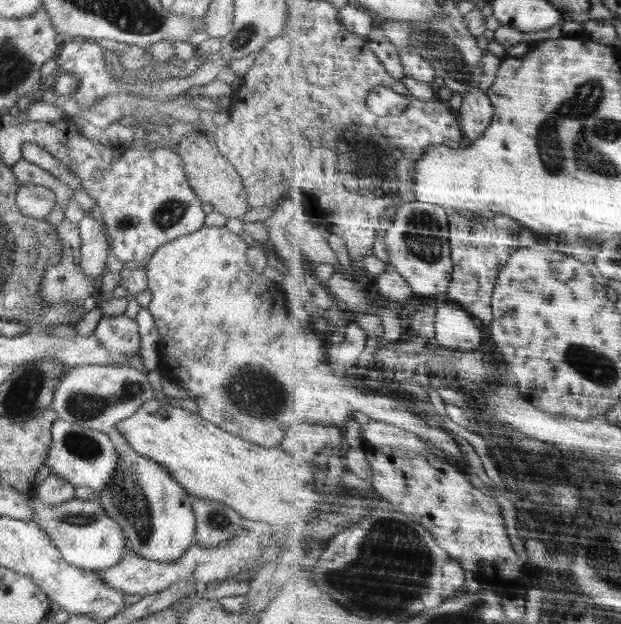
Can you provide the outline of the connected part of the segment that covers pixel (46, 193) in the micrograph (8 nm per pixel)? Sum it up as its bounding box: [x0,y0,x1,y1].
[17,184,57,220]

